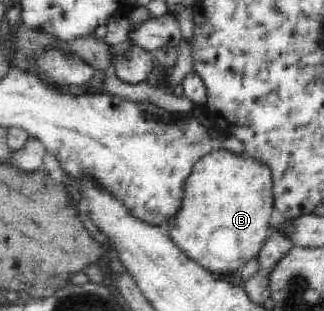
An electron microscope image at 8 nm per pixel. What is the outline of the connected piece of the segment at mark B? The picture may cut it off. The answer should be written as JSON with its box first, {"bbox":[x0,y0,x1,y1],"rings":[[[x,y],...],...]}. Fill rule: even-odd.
{"bbox":[163,150,274,278],"rings":[[[212,150],[186,176],[182,197],[180,211],[163,227],[190,260],[226,278],[259,254],[274,207],[270,167],[228,150]]]}

